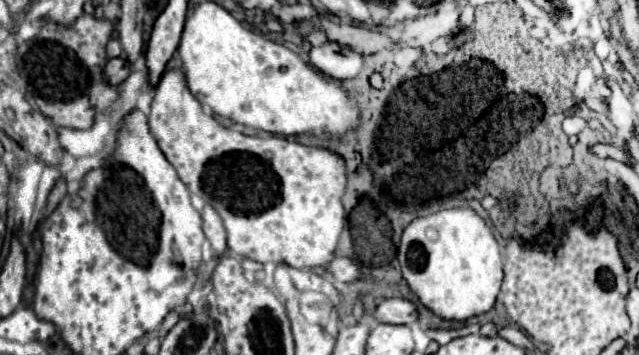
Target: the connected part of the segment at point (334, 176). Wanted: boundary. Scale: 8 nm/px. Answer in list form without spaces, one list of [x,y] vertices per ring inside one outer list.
[[[170,68],[162,74],[152,100],[148,126],[180,180],[222,216],[228,232],[228,250],[256,262],[286,262],[294,268],[320,268],[332,262],[346,220],[342,208],[346,172],[340,156],[280,136],[244,136],[242,132],[224,128],[202,110],[200,102],[188,90],[180,68]]]

